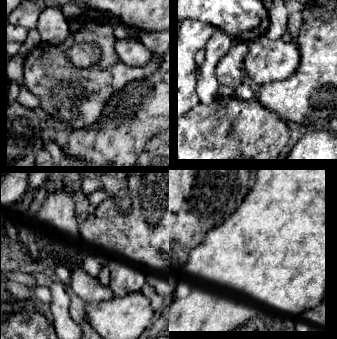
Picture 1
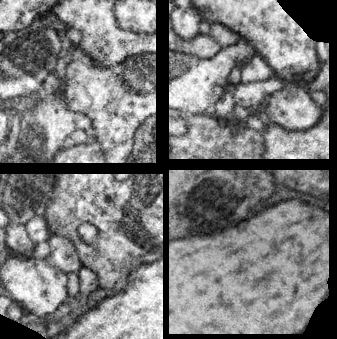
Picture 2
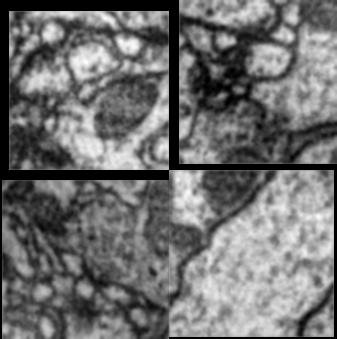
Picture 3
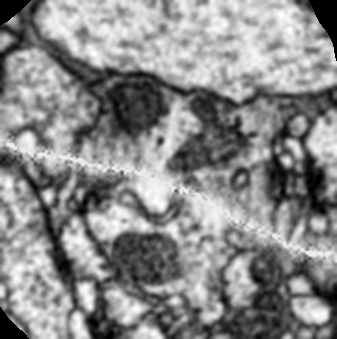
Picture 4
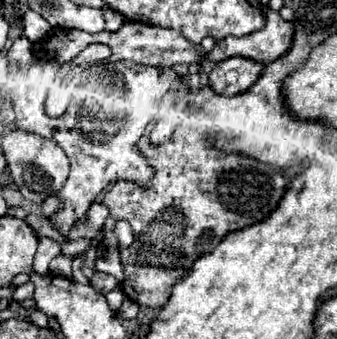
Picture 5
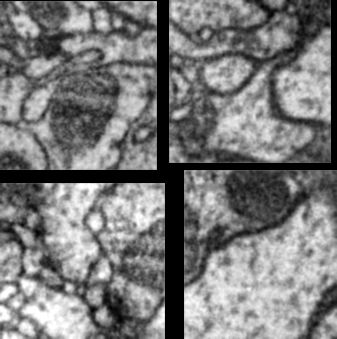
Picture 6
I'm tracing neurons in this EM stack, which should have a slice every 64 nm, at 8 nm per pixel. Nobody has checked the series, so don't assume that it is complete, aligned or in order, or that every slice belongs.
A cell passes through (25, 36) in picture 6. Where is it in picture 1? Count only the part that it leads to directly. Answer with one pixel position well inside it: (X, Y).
(52, 25)

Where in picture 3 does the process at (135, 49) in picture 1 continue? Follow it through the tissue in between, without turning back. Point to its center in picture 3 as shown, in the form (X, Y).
(130, 45)

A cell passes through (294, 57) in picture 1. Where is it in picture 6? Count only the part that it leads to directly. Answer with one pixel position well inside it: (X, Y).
(223, 76)

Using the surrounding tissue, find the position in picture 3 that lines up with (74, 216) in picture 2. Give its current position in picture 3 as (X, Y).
(113, 260)

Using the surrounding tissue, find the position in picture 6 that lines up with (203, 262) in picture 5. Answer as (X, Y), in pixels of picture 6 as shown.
(213, 261)

